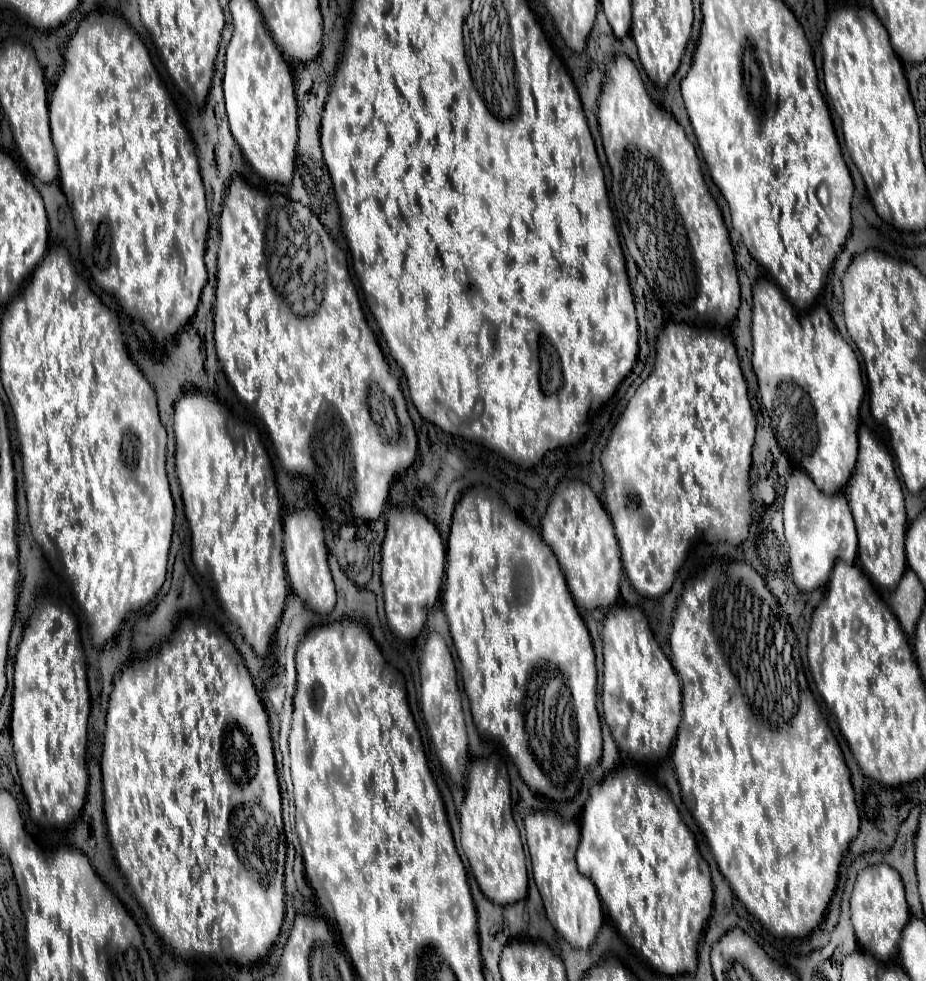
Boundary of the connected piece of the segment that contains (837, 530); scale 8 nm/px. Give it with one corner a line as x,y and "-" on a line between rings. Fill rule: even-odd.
792,471
786,493
784,493
784,531
790,555
790,569
794,583
800,591
810,593
828,583
830,571
838,559
846,563
854,563
856,559
856,531
854,519
850,515
850,507
844,495
822,495
814,481
808,479
804,471

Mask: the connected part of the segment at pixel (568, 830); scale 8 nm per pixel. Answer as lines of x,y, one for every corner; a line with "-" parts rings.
532,811
526,819
526,843
532,859
532,875
544,901
544,911
552,927
576,949
588,949
602,925
602,903
594,891
594,883
578,873
574,863
574,851
578,847
578,825
564,821
558,815

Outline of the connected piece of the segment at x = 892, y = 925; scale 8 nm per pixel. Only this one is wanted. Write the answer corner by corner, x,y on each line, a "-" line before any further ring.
876,863
862,869
856,877
856,885
850,897
850,911
854,933
862,951
874,955
880,963
892,961
898,953
900,935
910,921
908,903
904,899
904,885
898,871
886,863

